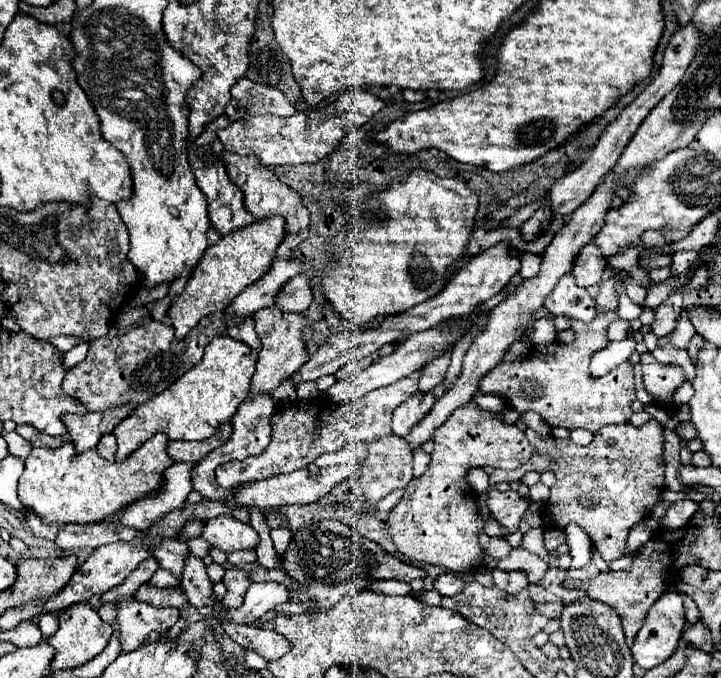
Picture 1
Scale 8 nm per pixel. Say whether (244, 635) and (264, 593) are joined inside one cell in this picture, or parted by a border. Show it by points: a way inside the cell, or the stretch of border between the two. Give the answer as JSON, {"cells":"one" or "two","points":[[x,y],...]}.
{"cells":"two","points":[[219,625],[221,621],[224,620],[234,621],[235,623],[240,623],[246,626],[256,625]]}

